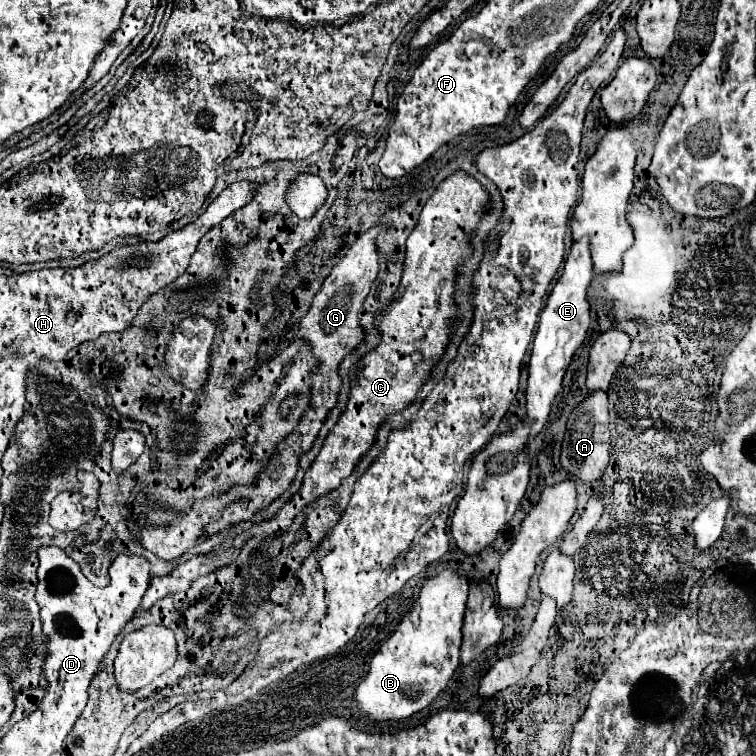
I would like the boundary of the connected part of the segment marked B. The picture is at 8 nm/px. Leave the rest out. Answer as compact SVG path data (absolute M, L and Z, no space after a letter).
M446 570L432 578L428 578L422 588L416 604L410 612L404 614L396 630L388 640L382 642L378 652L370 662L370 672L364 682L356 688L354 700L358 702L362 714L374 718L376 722L382 720L402 720L420 710L424 710L428 700L438 696L438 684L448 684L456 666L460 664L460 644L462 644L462 622L468 598L468 578L462 570Z

